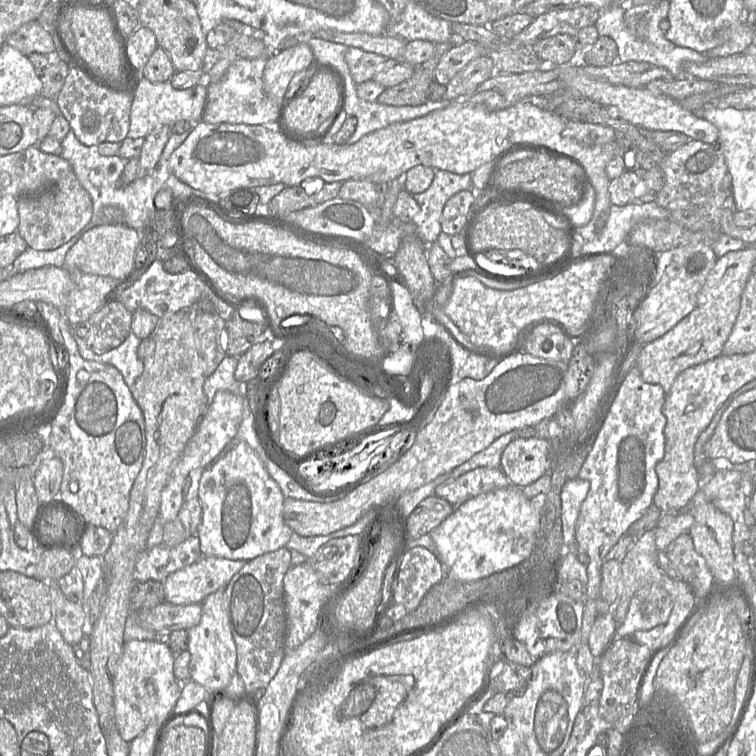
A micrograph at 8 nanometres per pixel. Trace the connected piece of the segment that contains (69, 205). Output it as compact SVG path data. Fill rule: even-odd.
M69 171L46 192L18 198L19 226L17 232L32 249L57 249L80 233L90 222L92 206L89 193L82 187L74 171Z

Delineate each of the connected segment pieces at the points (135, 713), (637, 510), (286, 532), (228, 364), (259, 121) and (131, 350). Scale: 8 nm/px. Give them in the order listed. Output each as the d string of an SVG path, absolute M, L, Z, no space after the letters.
M132 640L124 644L121 658L115 669L113 678L114 710L116 727L126 742L130 743L153 723L162 720L174 710L185 683L179 682L174 675L174 653L167 643L156 640Z
M636 366L632 368L619 383L603 426L596 438L592 440L585 461L580 467L578 476L589 482L589 491L580 507L575 527L575 540L578 558L587 568L587 596L593 601L600 598L601 567L608 553L653 505L653 498L658 489L656 465L663 459L665 452L666 418L662 411L665 395L659 385L646 383Z
M239 442L202 471L198 485L202 519L197 537L203 556L249 561L285 547L292 529L283 519L285 497L256 452Z
M226 355L216 370L205 379L203 390L208 404L218 391L227 391L244 398L244 386L234 376L238 358Z
M238 58L217 82L209 83L207 100L202 120L207 123L246 124L272 126L278 110L278 104L265 92L263 72L267 58Z
M71 325L71 334L78 346L79 354L84 360L114 366L122 374L128 388L133 387L144 369L144 364L137 354L142 340L134 333L130 332L120 346L104 354L96 354L91 351L86 345L85 339L79 338L76 335L73 325Z

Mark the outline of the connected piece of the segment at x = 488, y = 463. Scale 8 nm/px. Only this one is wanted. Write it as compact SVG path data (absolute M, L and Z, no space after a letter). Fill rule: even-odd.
M534 426L519 428L496 439L487 448L472 456L450 472L450 477L458 477L477 468L500 468L501 455L506 446L517 438L538 437Z

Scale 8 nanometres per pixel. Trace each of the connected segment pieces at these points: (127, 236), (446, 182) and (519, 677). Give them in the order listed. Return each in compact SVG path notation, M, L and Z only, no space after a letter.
M125 224L96 226L85 232L65 256L68 271L79 270L87 274L126 280L134 271L135 254L141 246L141 233Z
M435 169L431 185L413 198L420 206L420 211L412 219L415 233L426 244L437 241L441 229L441 214L446 202L456 193L472 190L470 173L454 174L449 171Z
M501 657L491 665L489 670L492 689L495 691L523 691L531 679L531 667L526 667L505 657Z

